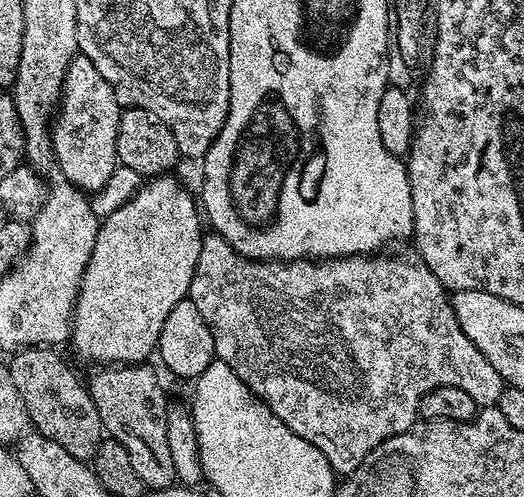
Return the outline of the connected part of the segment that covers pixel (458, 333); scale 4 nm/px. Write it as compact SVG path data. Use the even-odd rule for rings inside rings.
M218 234L204 235L201 242L201 254L197 258L197 266L193 270L193 282L189 299L201 318L205 318L205 326L209 326L209 334L213 334L213 346L215 355L223 360L249 386L249 390L258 396L264 404L293 430L305 442L313 442L325 458L329 458L332 468L339 474L350 474L355 467L378 446L384 444L389 438L409 430L420 419L419 407L421 398L441 386L457 386L457 390L465 390L469 398L477 406L498 405L501 394L505 387L501 374L493 370L489 358L469 342L465 330L457 322L457 314L451 305L451 296L448 289L444 288L442 282L433 274L433 270L422 260L407 256L383 256L387 254L368 254L365 256L341 256L333 260L292 260L290 262L268 262L266 260L248 260L225 238Z

